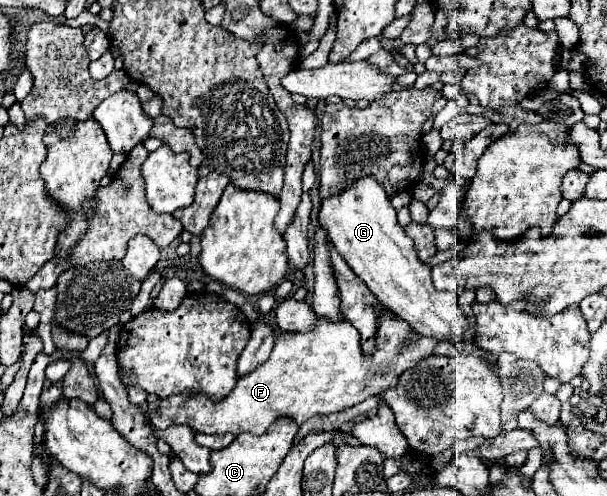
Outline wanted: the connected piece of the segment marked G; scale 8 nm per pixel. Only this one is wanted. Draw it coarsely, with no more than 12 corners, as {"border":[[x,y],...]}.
{"border":[[373,176],[323,198],[319,224],[385,308],[461,342],[457,294]]}

